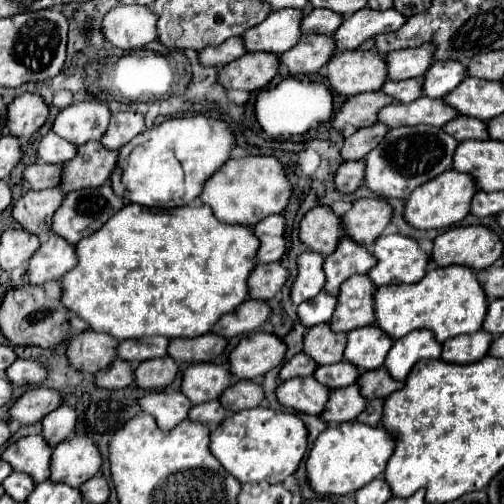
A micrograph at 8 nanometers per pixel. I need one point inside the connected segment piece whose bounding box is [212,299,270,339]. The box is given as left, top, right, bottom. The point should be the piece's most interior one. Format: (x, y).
(247, 317)

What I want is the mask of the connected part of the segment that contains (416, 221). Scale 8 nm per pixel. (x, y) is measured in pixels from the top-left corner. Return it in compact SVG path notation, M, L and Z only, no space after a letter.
M444 171L440 177L426 181L424 185L416 187L412 195L404 203L404 221L414 229L446 229L450 225L460 223L468 215L468 205L474 195L474 183L468 175L456 171Z

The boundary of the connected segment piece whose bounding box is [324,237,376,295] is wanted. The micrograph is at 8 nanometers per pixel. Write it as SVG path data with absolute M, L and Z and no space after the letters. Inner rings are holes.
M346 237L340 239L336 251L324 259L324 275L326 275L324 291L336 295L342 281L346 281L352 275L368 273L372 265L376 265L376 259L368 249L348 241Z

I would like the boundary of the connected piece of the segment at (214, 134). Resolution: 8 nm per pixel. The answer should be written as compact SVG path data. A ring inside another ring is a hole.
M202 115L168 119L154 129L142 131L140 137L120 149L110 183L114 193L128 203L160 209L182 207L200 195L206 177L228 161L232 147L232 131L222 121Z

